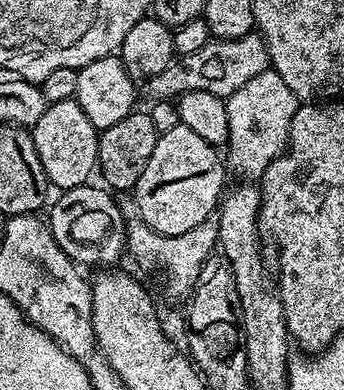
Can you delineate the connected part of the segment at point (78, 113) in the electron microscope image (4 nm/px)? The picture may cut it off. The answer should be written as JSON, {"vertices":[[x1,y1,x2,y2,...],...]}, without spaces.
{"vertices":[[75,100,48,104,45,115,41,115,41,119,37,119,37,123,30,126,29,132,37,147,37,159,41,159,41,167,45,167,48,182,54,188,56,185,56,190,75,189,78,185,88,184,92,180,91,173,93,177,99,163,100,130,95,129,93,123,89,123,85,111,81,111,81,107]]}

